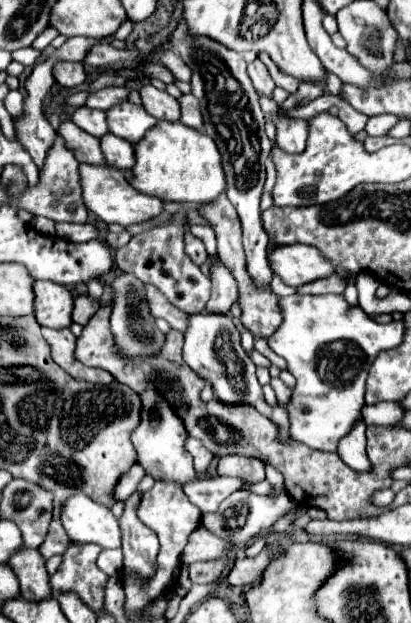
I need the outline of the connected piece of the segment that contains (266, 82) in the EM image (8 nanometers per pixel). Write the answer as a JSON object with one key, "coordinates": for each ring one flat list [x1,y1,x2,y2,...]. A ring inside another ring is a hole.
{"coordinates":[[258,58,248,64,248,74,250,74,250,78,252,78,252,84,254,84,256,92,262,92,262,94,266,94,266,96,272,96,272,90,274,90,276,84,274,84,274,80,272,80,268,68,266,68]]}

